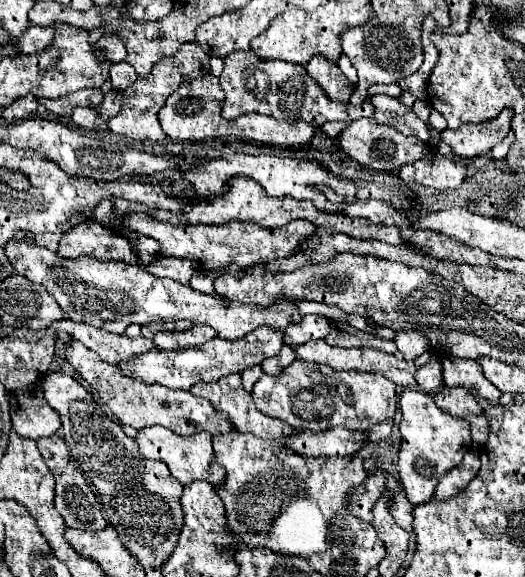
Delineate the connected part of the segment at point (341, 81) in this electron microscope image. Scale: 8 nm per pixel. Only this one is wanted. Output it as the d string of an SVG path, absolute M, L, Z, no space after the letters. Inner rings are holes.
M316 54L310 58L306 64L308 74L322 86L322 90L332 98L332 100L342 100L348 102L350 94L354 92L354 84L342 74L336 62Z

